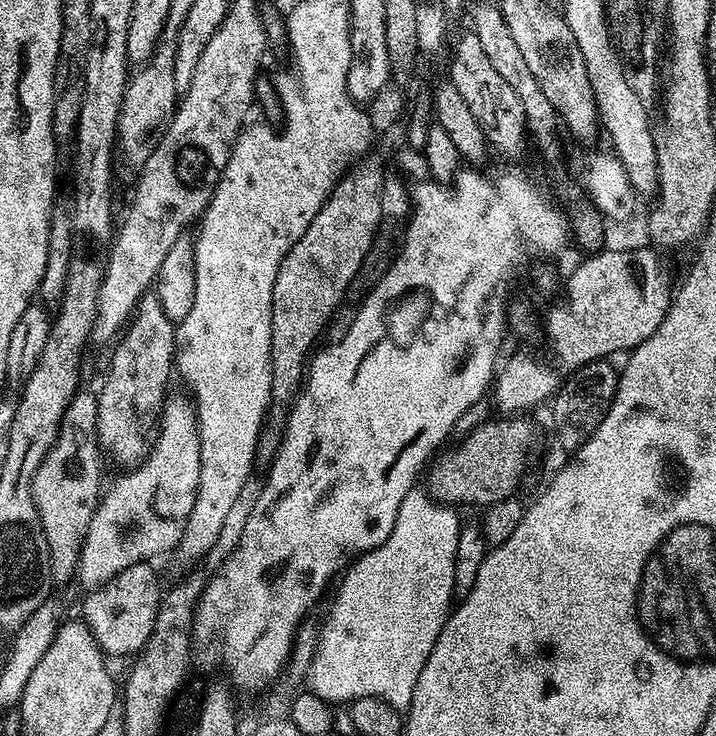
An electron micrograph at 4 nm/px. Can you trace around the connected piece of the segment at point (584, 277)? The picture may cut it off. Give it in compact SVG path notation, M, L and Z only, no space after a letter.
M624 248L601 250L584 258L569 274L564 300L542 320L542 332L544 328L562 367L575 370L592 360L612 358L615 352L627 354L658 330L674 299L674 280L672 284L667 266L660 261L661 253L648 248L636 248L632 253Z

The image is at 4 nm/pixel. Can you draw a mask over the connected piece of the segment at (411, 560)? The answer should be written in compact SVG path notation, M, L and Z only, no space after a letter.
M420 486L412 488L410 494L406 494L406 498L402 498L402 506L398 506L398 518L394 518L394 530L390 530L390 538L386 538L386 542L382 542L382 546L353 560L343 575L339 577L340 589L337 590L336 597L332 600L332 609L329 610L324 625L321 623L318 628L316 653L310 662L306 677L307 691L313 692L318 698L328 701L333 706L344 703L347 705L349 702L373 696L385 700L396 709L407 710L414 698L414 686L418 683L418 674L422 674L422 666L426 666L426 658L430 658L430 650L434 650L434 642L438 642L438 634L444 629L445 622L448 621L454 607L452 596L457 595L454 582L454 558L458 554L458 534L462 520L461 517L456 517L456 512L455 507L441 504L439 500L433 500Z

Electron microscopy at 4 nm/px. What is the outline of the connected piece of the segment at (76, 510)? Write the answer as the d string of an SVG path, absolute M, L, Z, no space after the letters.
M77 391L70 406L66 406L62 422L58 426L56 441L46 458L42 458L42 466L38 466L32 479L32 501L42 522L42 534L46 534L50 570L57 585L75 577L84 535L102 495L102 453L100 445L96 443L98 406L96 396L84 391Z

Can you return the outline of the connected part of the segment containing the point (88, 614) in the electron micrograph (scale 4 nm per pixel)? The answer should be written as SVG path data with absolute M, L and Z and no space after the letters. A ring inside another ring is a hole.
M151 563L135 564L122 570L101 588L91 589L84 600L84 624L96 639L101 652L112 656L128 656L139 653L154 630L154 618L162 595L160 580ZM132 652L132 653L131 653ZM112 655L112 656L111 656Z

